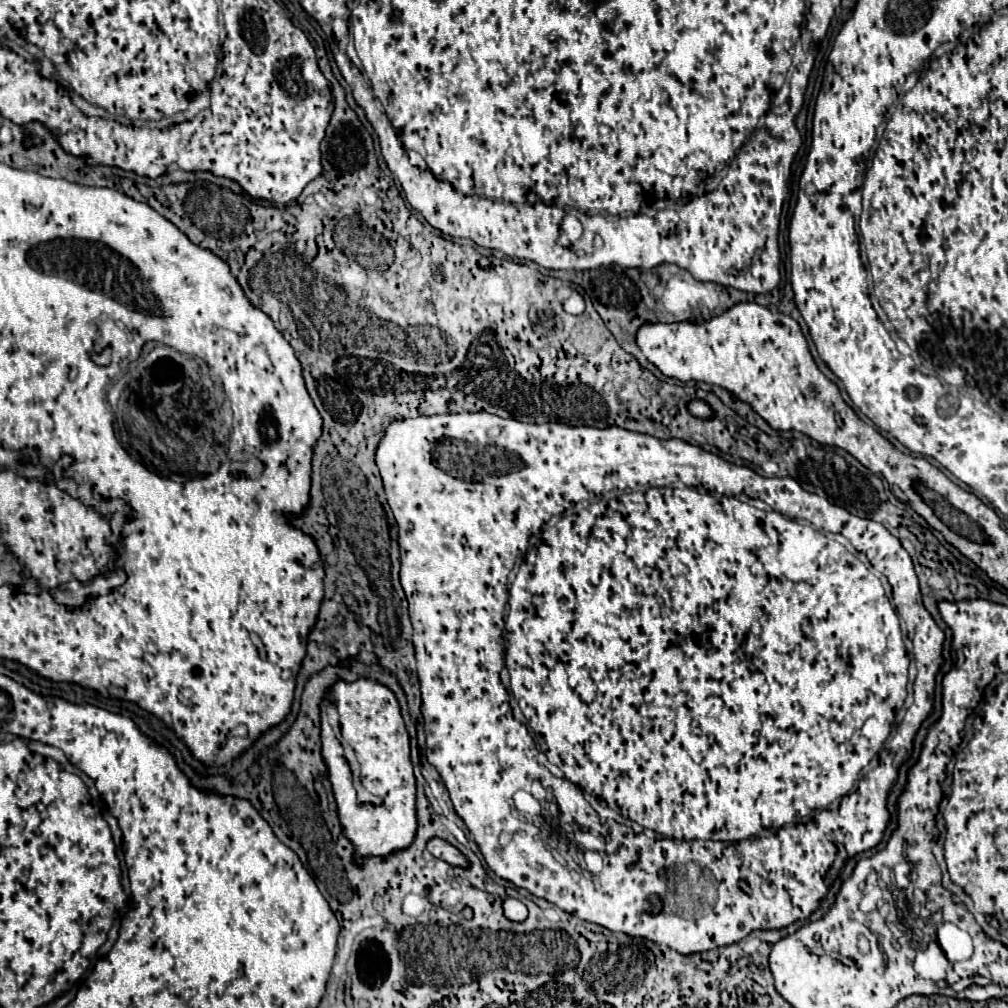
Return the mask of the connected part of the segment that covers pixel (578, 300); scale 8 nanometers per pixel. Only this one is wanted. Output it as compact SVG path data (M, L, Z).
M573 291L573 295L567 301L563 301L563 309L571 315L581 315L585 311L585 299L577 291Z

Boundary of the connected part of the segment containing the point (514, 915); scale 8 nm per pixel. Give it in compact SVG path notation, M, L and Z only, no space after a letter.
M505 897L505 899L503 899L503 915L505 915L509 921L521 923L521 921L527 919L527 907L525 907L519 899Z

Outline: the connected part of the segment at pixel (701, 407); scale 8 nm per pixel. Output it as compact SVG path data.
M695 399L695 401L689 403L689 411L691 411L695 417L701 417L701 419L709 419L709 417L711 417L709 405L707 405L705 401L699 401L699 399Z

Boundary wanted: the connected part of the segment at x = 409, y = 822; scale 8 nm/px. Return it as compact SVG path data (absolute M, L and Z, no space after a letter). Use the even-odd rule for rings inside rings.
M371 679L335 683L321 703L321 741L323 759L329 767L329 779L339 807L339 819L345 837L355 845L355 859L361 861L369 855L387 857L393 851L409 847L417 829L415 777L409 759L409 735L395 695ZM327 705L335 707L339 725L329 719ZM345 745L349 745L357 755L361 767L361 787L375 799L359 801L353 771L345 757Z

